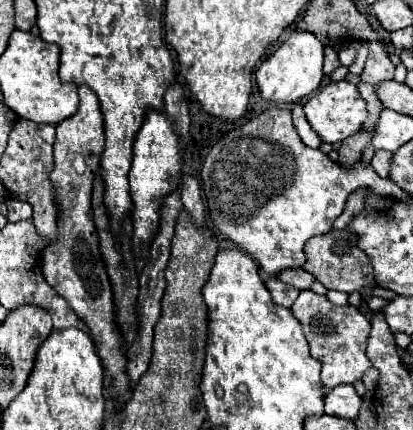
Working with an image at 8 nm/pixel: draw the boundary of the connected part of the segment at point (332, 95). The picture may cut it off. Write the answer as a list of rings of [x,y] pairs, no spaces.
[[[347,80],[341,82],[331,82],[325,88],[321,88],[321,92],[313,92],[307,100],[305,100],[305,116],[307,122],[311,124],[311,128],[319,134],[319,138],[323,142],[335,144],[341,142],[353,134],[357,134],[367,118],[367,102],[361,98],[359,88]]]

